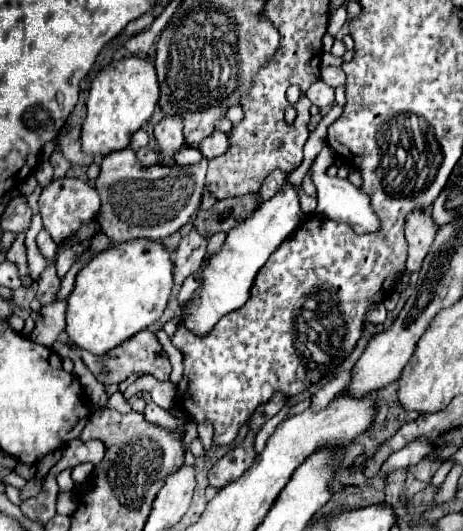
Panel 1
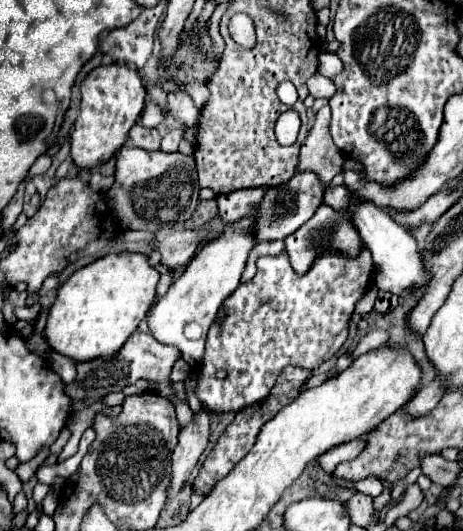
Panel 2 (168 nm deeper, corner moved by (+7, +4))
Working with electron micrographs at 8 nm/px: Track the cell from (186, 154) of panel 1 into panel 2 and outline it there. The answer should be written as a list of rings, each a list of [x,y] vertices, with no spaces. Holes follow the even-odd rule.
[[[180,126],[180,128],[176,128],[176,130],[170,130],[170,132],[162,138],[160,150],[162,150],[162,152],[178,152],[178,144],[180,144],[180,140],[184,138],[184,132],[186,132],[186,126]]]

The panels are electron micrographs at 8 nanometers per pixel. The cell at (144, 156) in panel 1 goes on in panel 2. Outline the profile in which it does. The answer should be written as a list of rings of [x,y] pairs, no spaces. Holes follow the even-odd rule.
[[[136,124],[130,130],[130,144],[136,148],[144,148],[144,150],[160,150],[160,132],[156,128],[144,128],[140,124]]]

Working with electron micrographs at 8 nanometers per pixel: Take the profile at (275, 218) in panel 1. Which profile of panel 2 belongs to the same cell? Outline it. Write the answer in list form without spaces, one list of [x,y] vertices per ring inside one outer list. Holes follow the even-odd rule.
[[[242,218],[234,224],[228,224],[222,236],[206,244],[186,266],[184,274],[174,280],[170,290],[154,304],[148,312],[148,328],[150,334],[168,346],[176,346],[182,352],[182,358],[196,368],[202,364],[202,352],[208,328],[212,326],[220,304],[230,296],[238,284],[242,270],[246,266],[246,258],[254,248],[254,218]]]

